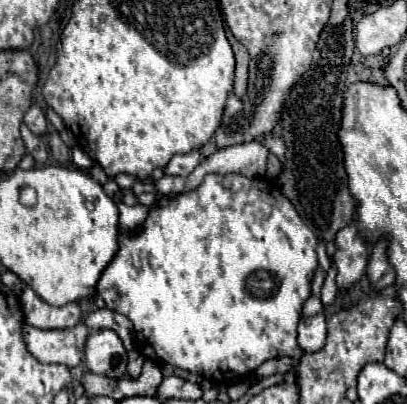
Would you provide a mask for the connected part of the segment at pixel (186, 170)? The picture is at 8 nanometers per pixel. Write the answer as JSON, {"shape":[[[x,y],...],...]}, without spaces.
{"shape":[[[201,148],[191,150],[189,154],[175,154],[165,166],[165,174],[169,176],[189,176],[193,168],[201,162]]]}

